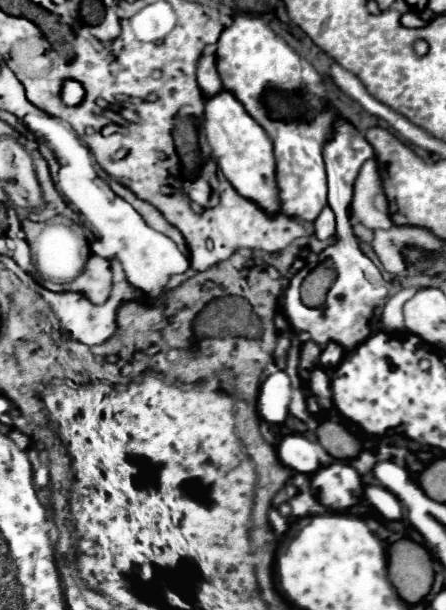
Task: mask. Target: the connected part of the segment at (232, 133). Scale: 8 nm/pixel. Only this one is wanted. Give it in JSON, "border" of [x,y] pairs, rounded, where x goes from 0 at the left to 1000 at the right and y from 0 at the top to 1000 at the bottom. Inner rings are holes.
{"border":[[[496,149],[491,156],[460,166],[455,215],[478,254],[487,257],[491,277],[527,307],[527,313],[536,313],[536,320],[549,326],[563,326],[599,352],[617,356],[626,349],[626,310],[617,300],[617,257],[608,228],[599,228],[599,218],[563,195],[563,189],[554,189],[522,152]]]}

